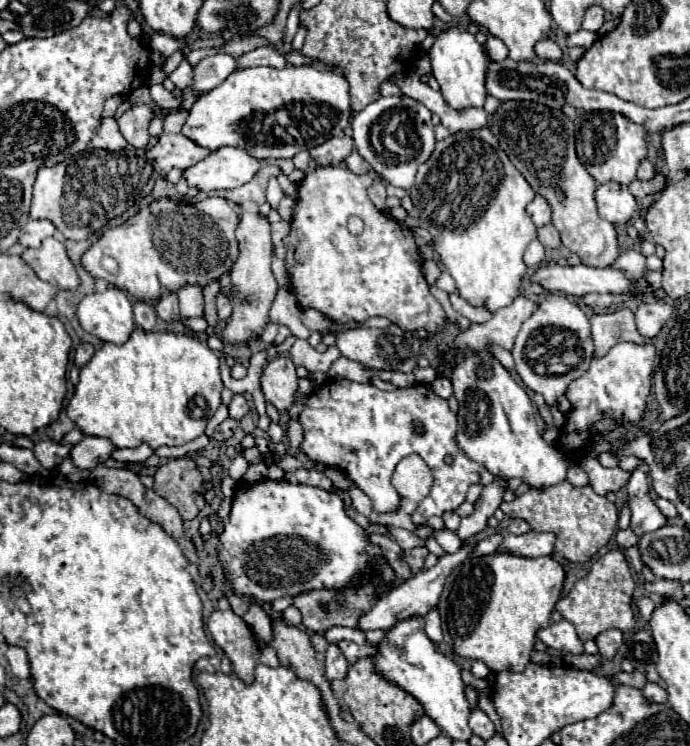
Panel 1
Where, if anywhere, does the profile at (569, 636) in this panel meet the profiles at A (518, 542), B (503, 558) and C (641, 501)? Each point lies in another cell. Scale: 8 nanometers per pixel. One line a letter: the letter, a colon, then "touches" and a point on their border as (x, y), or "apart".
A: apart
B: touches (541, 627)
C: apart

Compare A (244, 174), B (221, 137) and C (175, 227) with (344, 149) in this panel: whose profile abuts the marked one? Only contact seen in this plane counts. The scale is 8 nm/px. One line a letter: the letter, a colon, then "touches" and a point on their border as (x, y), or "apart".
A: apart
B: touches (327, 139)
C: apart

